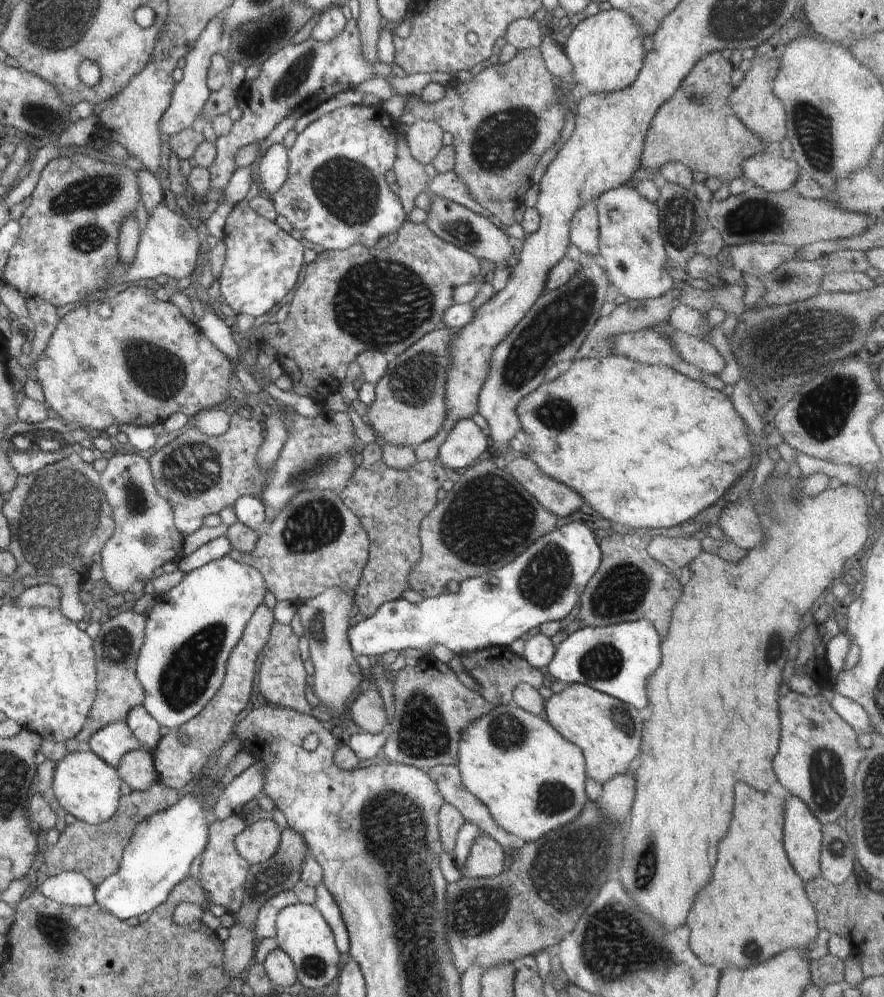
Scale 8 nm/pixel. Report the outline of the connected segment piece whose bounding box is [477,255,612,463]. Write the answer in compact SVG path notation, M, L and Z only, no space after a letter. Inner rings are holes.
M586 255L576 262L579 264L579 271L560 288L544 291L528 314L521 318L521 321L508 333L508 336L493 350L489 376L479 392L477 413L481 414L488 422L487 433L492 444L491 451L499 463L515 455L510 447L510 442L514 440L516 432L521 428L516 410L518 403L544 383L546 372L554 364L574 359L588 333L601 318L600 309L602 304L607 301L608 286L612 285L609 276L605 273L605 268L602 267L602 258L600 255Z

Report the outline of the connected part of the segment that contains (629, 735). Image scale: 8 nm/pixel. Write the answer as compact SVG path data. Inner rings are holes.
M570 684L562 692L554 693L546 700L544 718L566 740L575 744L583 752L585 758L586 776L594 782L604 785L612 777L625 775L631 768L632 761L640 754L640 738L642 738L642 720L638 709L622 702L613 696L597 691L583 684Z

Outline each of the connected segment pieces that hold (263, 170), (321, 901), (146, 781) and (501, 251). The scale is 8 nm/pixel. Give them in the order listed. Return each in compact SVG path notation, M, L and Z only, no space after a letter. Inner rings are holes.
M282 143L270 145L262 154L257 171L264 188L273 194L283 187L288 178L289 156Z
M324 883L315 886L315 906L324 917L326 924L332 929L335 943L340 955L344 958L349 952L349 934L344 924L340 909L334 900L330 891L324 886Z
M144 749L127 752L120 759L118 775L133 791L147 791L158 780L154 759Z
M432 197L431 205L427 210L426 226L442 240L453 244L455 247L467 250L478 260L487 260L494 264L504 265L513 254L513 240L494 224L486 215L472 212L469 208L440 197Z

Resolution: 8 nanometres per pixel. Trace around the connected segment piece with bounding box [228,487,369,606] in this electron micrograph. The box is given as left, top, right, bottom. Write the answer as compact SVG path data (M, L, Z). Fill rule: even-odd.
M318 487L298 491L278 514L270 516L267 523L259 534L256 546L249 553L232 549L228 556L258 569L267 590L274 594L277 601L288 601L300 606L328 589L354 593L362 569L369 559L369 538L360 519L342 502L339 493L328 489L319 490Z

